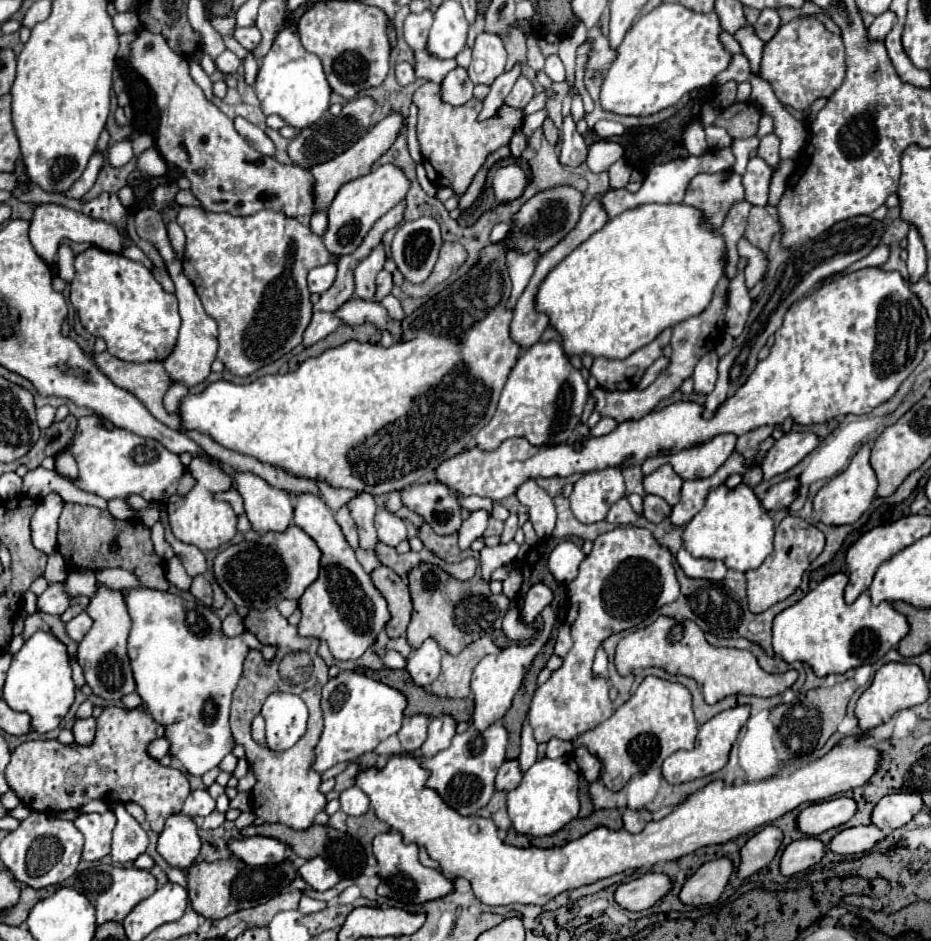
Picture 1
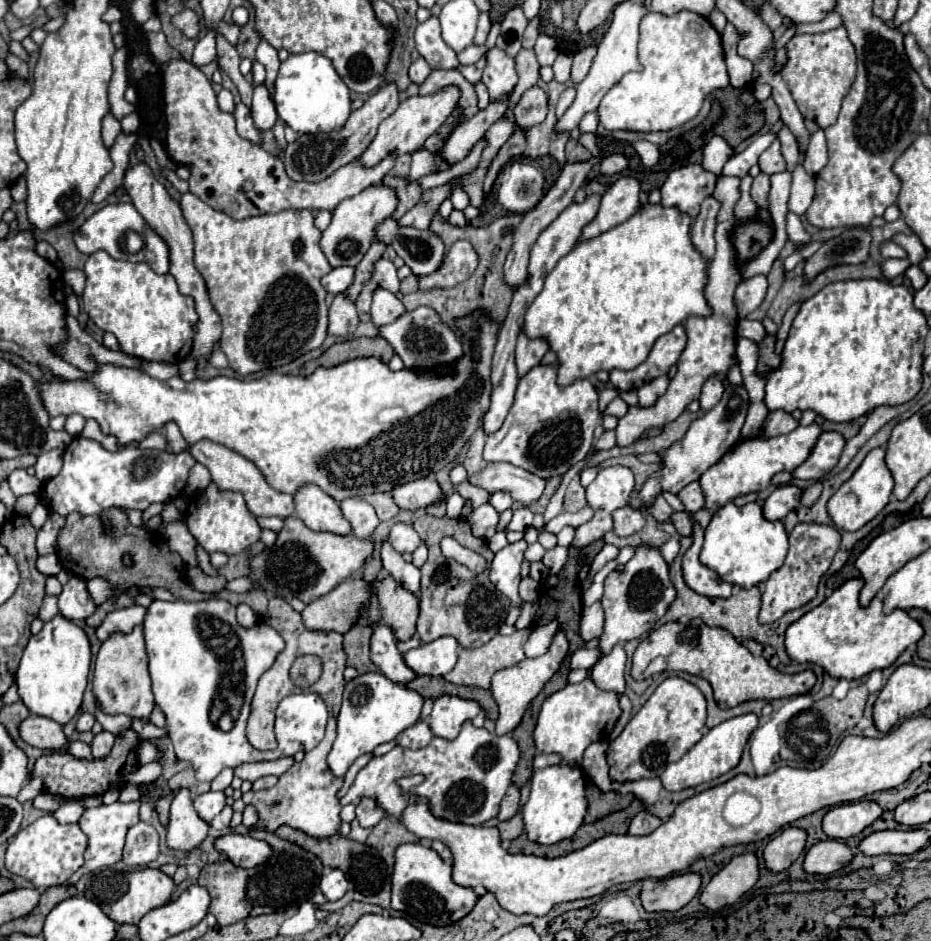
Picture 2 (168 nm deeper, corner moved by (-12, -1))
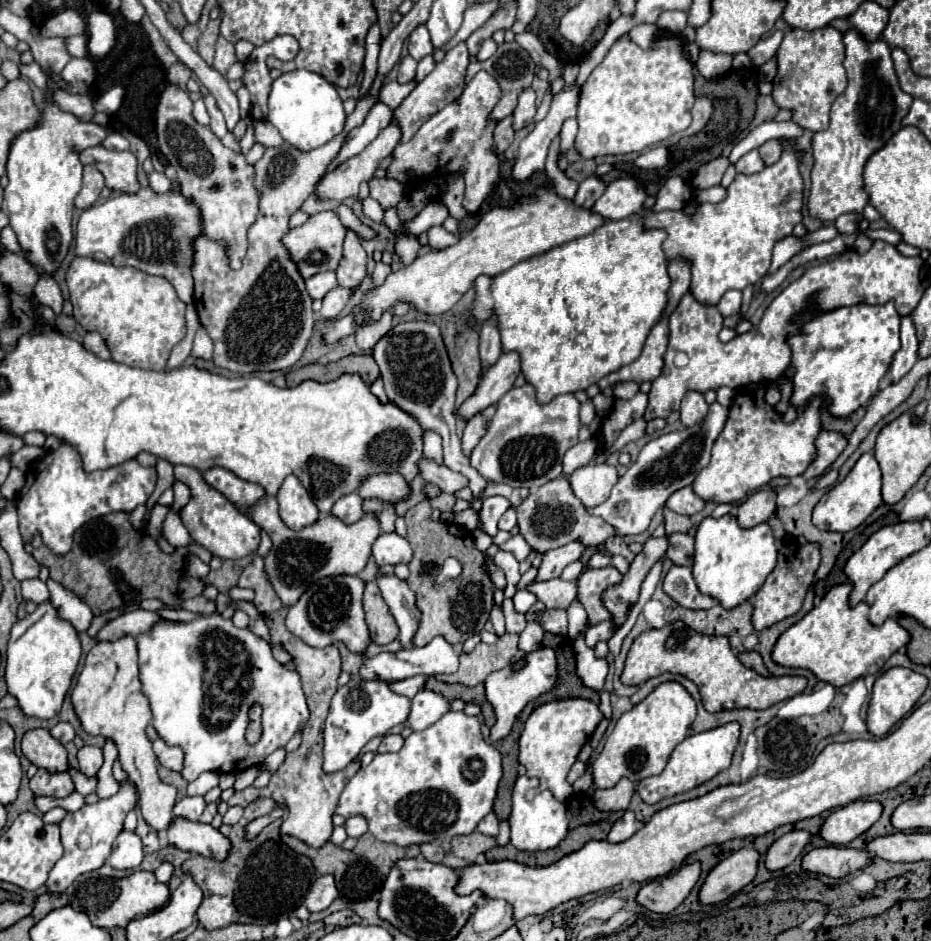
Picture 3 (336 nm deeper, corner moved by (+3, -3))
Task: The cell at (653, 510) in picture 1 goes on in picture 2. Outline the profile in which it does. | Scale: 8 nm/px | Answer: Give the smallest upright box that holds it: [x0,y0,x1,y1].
[673,512,691,536]

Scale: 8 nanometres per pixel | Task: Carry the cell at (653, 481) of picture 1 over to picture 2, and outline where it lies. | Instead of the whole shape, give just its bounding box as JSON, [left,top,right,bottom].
[679,482,705,514]

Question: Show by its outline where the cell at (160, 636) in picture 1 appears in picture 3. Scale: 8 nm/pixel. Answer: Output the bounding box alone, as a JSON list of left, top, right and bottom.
[136,612,310,782]

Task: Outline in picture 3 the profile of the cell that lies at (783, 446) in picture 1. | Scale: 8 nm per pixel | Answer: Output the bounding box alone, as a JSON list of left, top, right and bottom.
[802,432,846,480]

